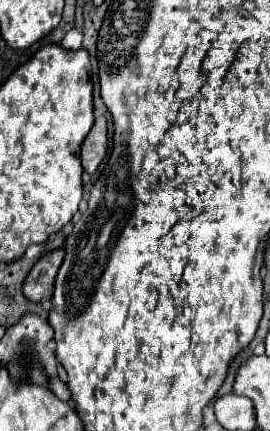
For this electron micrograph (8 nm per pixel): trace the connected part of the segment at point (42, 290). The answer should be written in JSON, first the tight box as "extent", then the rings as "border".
{"extent":[24,249,64,301],"border":[[[54,249],[38,259],[38,263],[32,267],[24,281],[24,295],[30,301],[50,301],[54,291],[54,279],[58,273],[58,267],[64,259],[64,249]]]}

